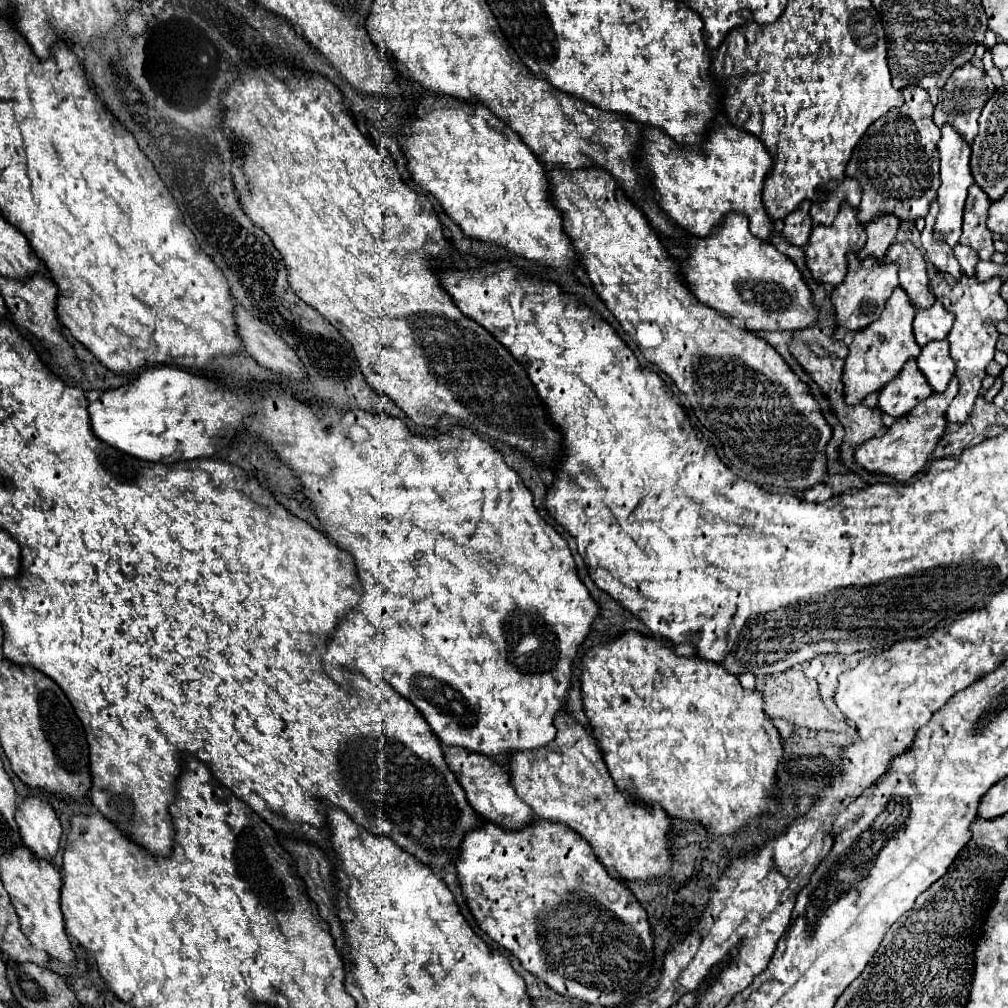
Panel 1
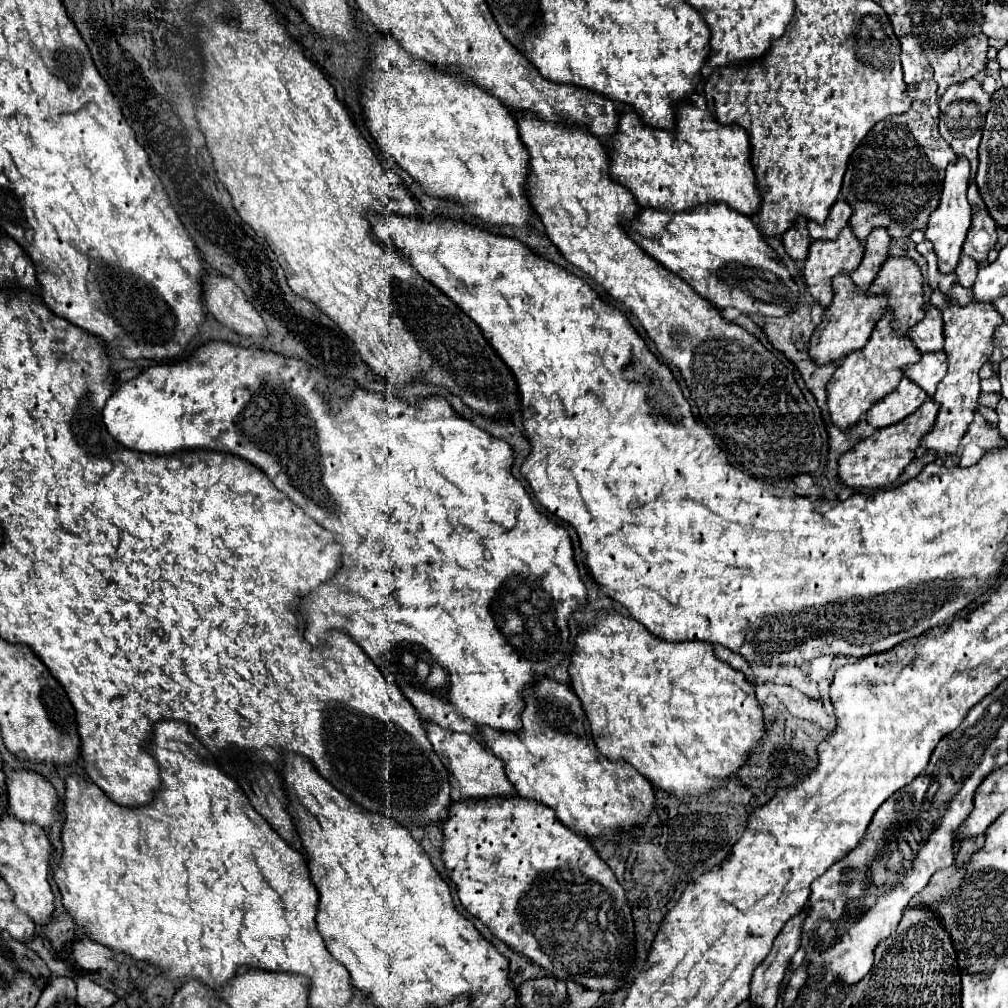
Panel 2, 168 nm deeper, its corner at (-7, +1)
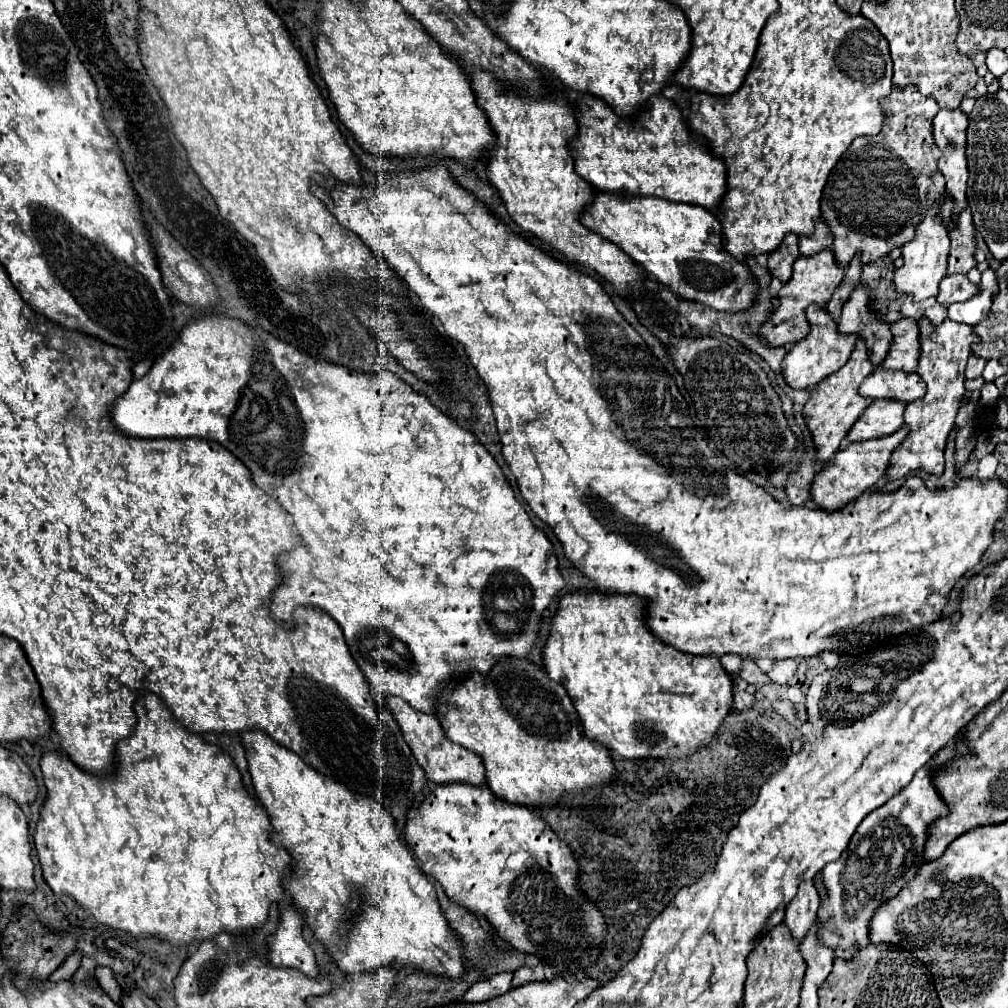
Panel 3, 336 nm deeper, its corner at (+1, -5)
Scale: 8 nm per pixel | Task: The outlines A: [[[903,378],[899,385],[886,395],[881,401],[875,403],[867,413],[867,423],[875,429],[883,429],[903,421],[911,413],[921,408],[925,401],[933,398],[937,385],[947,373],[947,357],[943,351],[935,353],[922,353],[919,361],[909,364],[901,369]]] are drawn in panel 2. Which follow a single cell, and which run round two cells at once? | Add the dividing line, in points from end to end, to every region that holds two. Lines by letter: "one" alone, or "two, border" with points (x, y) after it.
A: two, border (903, 378), (906, 377), (912, 380), (929, 398)

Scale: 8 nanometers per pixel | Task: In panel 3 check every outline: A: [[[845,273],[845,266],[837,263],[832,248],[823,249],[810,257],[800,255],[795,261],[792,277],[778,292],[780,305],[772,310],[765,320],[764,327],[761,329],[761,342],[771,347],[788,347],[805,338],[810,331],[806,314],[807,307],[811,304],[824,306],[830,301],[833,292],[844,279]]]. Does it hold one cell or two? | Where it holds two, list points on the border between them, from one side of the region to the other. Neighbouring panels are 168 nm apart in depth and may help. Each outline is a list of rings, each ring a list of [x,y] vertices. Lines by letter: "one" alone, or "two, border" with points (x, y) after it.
A: one

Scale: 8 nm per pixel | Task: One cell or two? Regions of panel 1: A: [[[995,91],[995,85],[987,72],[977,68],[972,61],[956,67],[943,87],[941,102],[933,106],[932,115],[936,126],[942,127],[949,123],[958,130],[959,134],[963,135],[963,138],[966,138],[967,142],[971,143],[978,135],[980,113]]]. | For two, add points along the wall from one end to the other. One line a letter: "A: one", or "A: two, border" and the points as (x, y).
A: one

